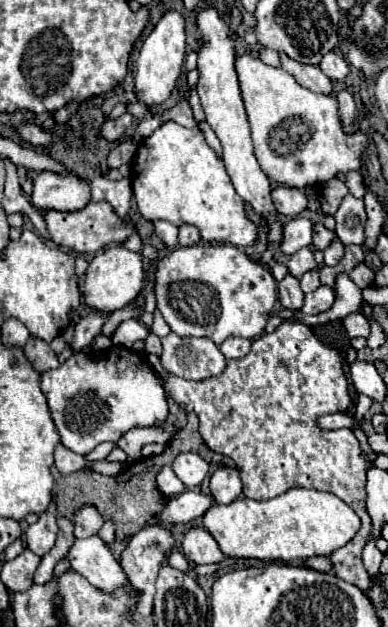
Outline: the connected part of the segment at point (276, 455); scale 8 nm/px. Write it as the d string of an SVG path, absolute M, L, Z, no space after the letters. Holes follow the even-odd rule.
M282 321L276 331L254 339L248 355L228 359L218 377L186 381L176 375L168 375L164 387L178 405L186 411L190 411L190 407L196 411L200 419L200 435L206 445L212 451L234 459L240 469L246 497L268 501L292 487L306 487L330 491L356 511L362 519L360 531L350 543L336 549L328 559L336 577L356 585L368 595L372 589L372 579L364 569L362 549L370 541L372 533L364 489L366 471L372 463L364 459L360 441L354 437L352 429L322 431L316 425L320 415L346 411L352 405L352 397L342 371L342 357L336 349L328 349L320 341L290 341L308 339L308 333L310 327L306 325ZM258 415L262 415L262 419L248 419Z

